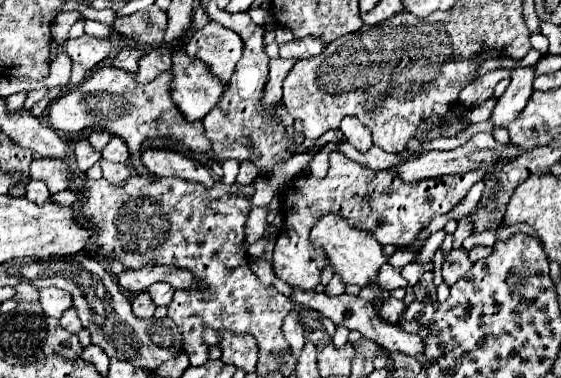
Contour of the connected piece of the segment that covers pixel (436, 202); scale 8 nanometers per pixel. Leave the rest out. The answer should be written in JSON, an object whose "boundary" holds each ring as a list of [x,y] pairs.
{"boundary":[[[331,152],[329,169],[323,180],[303,172],[289,182],[287,190],[283,190],[283,204],[281,204],[283,228],[277,236],[277,244],[273,252],[275,274],[293,288],[297,286],[315,288],[321,282],[321,272],[329,262],[323,250],[311,246],[309,232],[313,224],[329,212],[337,214],[353,228],[373,234],[381,246],[393,244],[397,248],[405,248],[417,240],[419,232],[429,226],[435,214],[445,214],[451,208],[455,208],[467,196],[471,186],[483,180],[487,174],[495,172],[497,164],[501,162],[503,160],[497,160],[489,168],[477,168],[463,174],[405,182],[395,172],[389,170],[373,172],[349,160],[341,152]]]}

